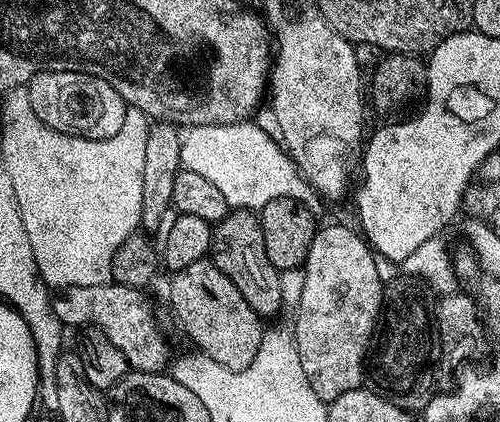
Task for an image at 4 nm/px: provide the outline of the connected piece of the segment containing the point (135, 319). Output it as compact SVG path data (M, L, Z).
M100 284L99 286L77 286L64 289L54 297L53 309L56 317L59 318L63 326L69 324L81 324L80 326L92 325L98 328L119 350L123 350L125 359L129 361L129 367L135 372L161 372L164 364L168 365L171 360L169 356L169 344L165 341L165 336L161 333L161 328L157 325L157 320L153 317L153 312L149 309L149 304L145 301L146 293L140 288L125 288L122 284Z

